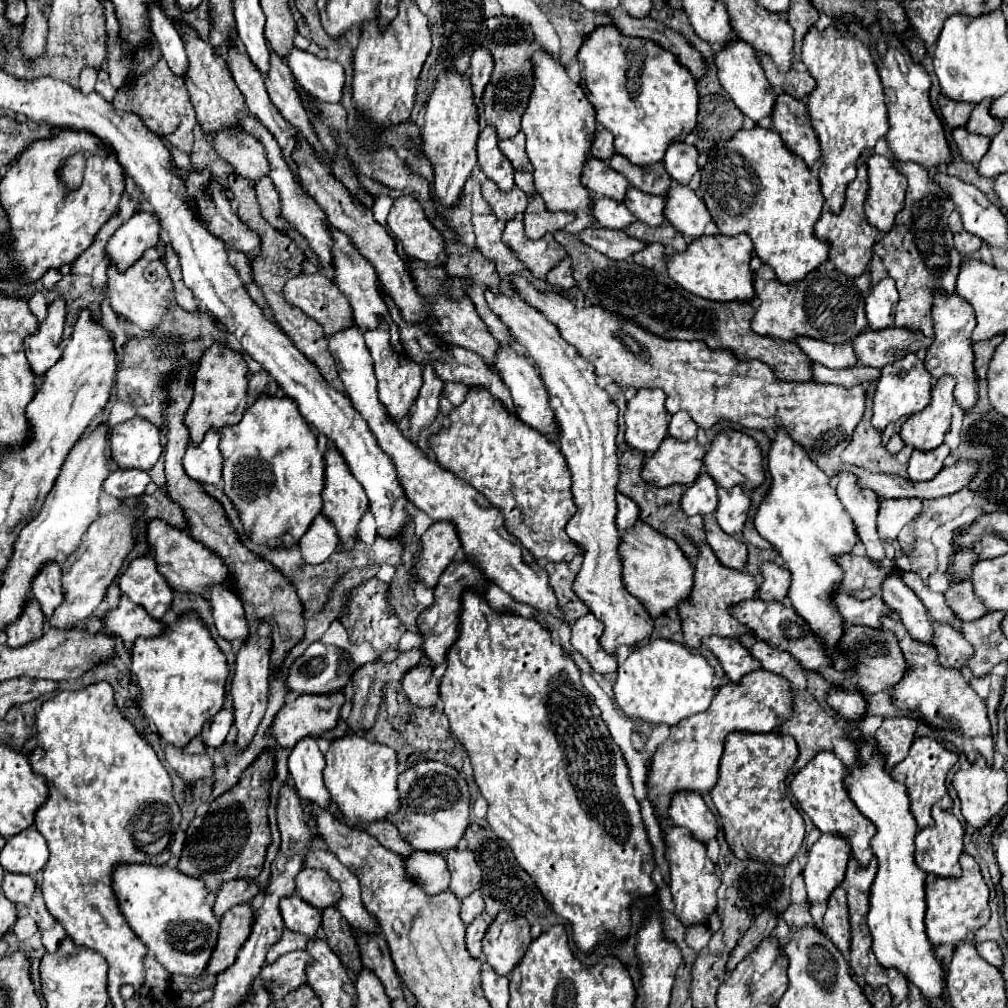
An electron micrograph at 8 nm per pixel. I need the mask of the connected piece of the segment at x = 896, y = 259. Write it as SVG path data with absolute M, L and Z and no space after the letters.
M894 160L898 170L908 178L906 206L898 212L894 228L874 246L874 252L882 258L890 278L894 278L900 292L900 302L894 314L894 326L906 326L934 336L932 326L932 296L940 290L944 296L954 294L956 276L962 256L954 248L952 232L948 228L948 216L954 210L954 202L940 190L940 184L930 178L930 172L914 162Z

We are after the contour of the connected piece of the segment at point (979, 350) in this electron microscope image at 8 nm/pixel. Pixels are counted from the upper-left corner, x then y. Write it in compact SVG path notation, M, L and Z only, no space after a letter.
M998 334L996 338L992 338L992 342L976 342L974 344L974 366L976 366L976 374L980 380L986 378L986 370L988 370L988 364L992 360L992 354L996 350L996 346L1002 342L1002 334Z

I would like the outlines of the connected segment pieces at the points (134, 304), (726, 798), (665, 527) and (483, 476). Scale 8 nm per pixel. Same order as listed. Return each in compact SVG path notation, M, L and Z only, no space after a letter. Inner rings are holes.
M140 258L134 266L130 266L126 272L118 272L114 266L108 268L108 292L110 292L110 302L112 308L118 316L134 322L140 330L154 330L164 316L168 314L172 300L168 300L168 292L172 292L172 280L170 280L170 290L168 290L168 270L160 260L148 262ZM148 270L148 274L146 274Z
M776 732L728 734L720 758L718 782L710 796L720 814L726 842L736 858L784 866L796 856L804 838L804 820L786 794L786 776L796 758L798 746L788 736Z
M624 450L624 452L620 452L620 458L618 458L618 466L620 466L618 490L620 490L622 494L626 494L628 498L632 498L632 500L640 506L640 520L642 520L642 522L650 524L650 526L656 528L660 534L672 538L690 560L696 560L696 546L692 544L692 540L694 540L694 542L706 542L706 538L704 538L702 518L700 518L700 516L688 518L688 516L684 516L684 512L680 510L680 498L684 496L684 490L686 490L686 488L680 486L680 484L666 486L666 488L658 488L658 486L652 486L652 484L644 482L644 480L640 478L642 464L644 464L644 456L642 456L640 452L634 452L634 450Z
M484 386L470 388L464 402L450 412L448 420L450 424L446 428L440 428L438 434L432 434L428 438L430 450L434 452L438 464L446 466L462 480L470 482L478 492L488 498L490 504L500 508L506 522L506 530L514 534L522 542L522 546L536 560L540 560L540 564L570 562L574 556L578 556L580 548L566 536L564 530L566 522L574 516L576 506L570 492L570 472L556 442L550 442L544 434L520 422L516 414L506 410L506 406L496 400Z

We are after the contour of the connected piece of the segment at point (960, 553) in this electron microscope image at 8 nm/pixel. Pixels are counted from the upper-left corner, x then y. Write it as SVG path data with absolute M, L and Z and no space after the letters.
M960 548L952 554L952 566L950 566L950 578L956 580L970 580L972 566L978 562L978 552L974 548Z

